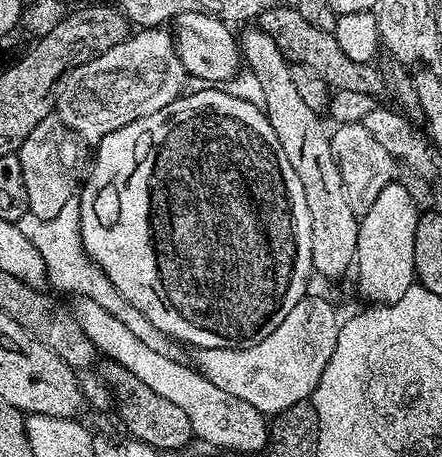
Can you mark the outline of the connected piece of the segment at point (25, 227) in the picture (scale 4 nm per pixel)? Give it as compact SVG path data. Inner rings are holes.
M74 196L70 200L66 200L66 205L62 207L62 212L58 212L58 216L39 218L27 213L21 216L18 225L22 236L26 236L26 240L30 240L30 244L34 244L34 248L38 248L48 269L47 281L49 283L53 282L58 289L65 290L66 293L72 294L71 296L94 300L94 304L106 308L106 312L110 312L110 316L114 316L126 328L130 328L130 332L134 332L134 336L138 336L138 340L142 340L142 344L146 344L146 348L158 352L161 356L173 357L174 348L176 348L173 339L164 335L162 328L154 328L154 324L150 324L150 320L146 320L146 316L142 316L142 312L138 312L138 308L134 308L134 304L127 302L116 291L114 284L110 284L104 271L85 252L80 235L79 197Z

